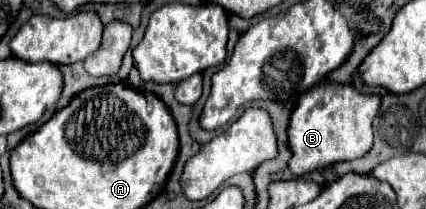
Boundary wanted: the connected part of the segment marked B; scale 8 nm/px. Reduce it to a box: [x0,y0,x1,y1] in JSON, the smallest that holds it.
[288,82,380,176]

